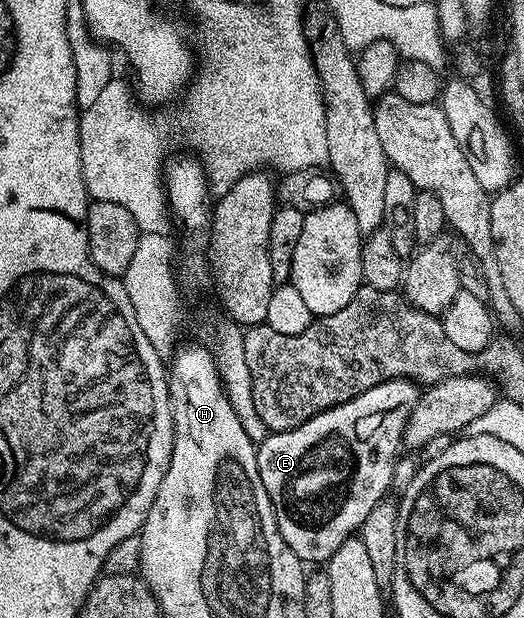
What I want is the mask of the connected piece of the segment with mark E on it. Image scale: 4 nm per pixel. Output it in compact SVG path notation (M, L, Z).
M404 379L400 381L384 381L375 387L371 387L371 391L363 391L363 395L359 395L347 403L339 403L335 407L324 409L319 415L315 415L309 421L304 421L299 427L288 429L282 433L270 432L265 440L257 445L259 479L263 480L264 490L267 491L268 497L273 503L273 510L275 511L276 523L280 534L283 536L283 541L287 543L291 551L295 552L296 557L303 563L321 562L322 564L328 562L331 555L360 530L363 520L367 519L367 516L370 515L372 508L375 507L375 503L386 498L388 494L386 492L390 492L392 488L394 465L403 449L407 419L415 407L418 396L418 386L412 381Z

